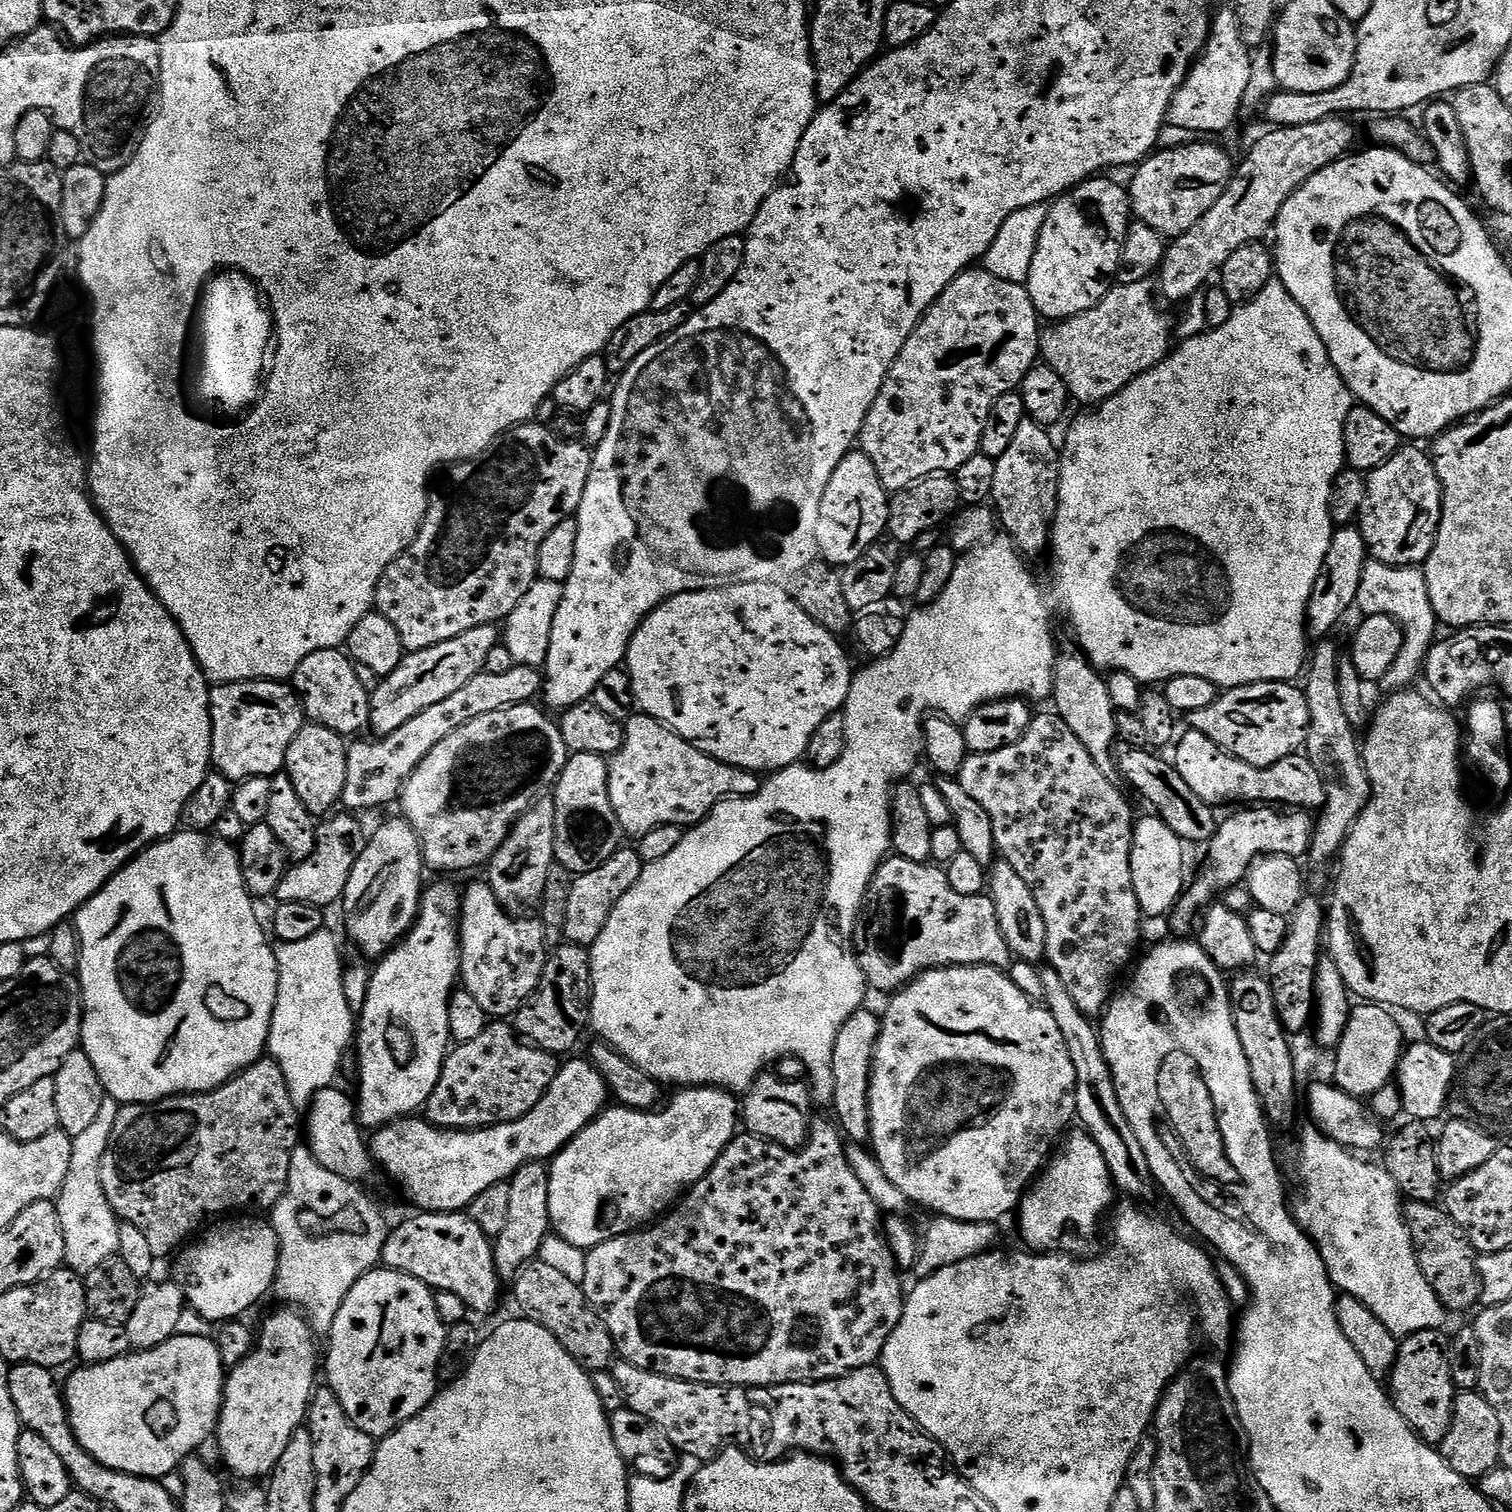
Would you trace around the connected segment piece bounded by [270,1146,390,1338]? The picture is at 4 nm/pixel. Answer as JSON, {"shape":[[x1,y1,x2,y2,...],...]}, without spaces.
{"shape":[[297,1146,294,1154,290,1154,290,1178,286,1190,282,1194,282,1198,276,1205,270,1209,270,1223,272,1229,276,1231,276,1237,280,1240,280,1261,276,1267,276,1283,274,1285,275,1295,280,1295,284,1299,283,1303,288,1306,295,1306,302,1313,305,1320,312,1327,313,1333,317,1337,327,1337,334,1326,334,1318,338,1314,338,1310,342,1306,342,1302,346,1298,346,1294,350,1294,350,1290,355,1286,357,1280,363,1278,367,1272,372,1271,381,1263,384,1252,384,1242,390,1231,390,1224,384,1221,384,1216,380,1213,380,1208,363,1192,361,1185,354,1180,347,1180,338,1174,326,1170,326,1166,322,1166,322,1162,318,1162,318,1158,314,1158,314,1154,307,1146]]}

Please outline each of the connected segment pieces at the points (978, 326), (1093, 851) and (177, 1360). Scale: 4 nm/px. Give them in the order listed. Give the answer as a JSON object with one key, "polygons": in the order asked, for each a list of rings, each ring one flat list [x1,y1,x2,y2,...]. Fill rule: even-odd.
{"polygons":[[[973,266,952,279,950,286,946,286,946,290,941,296,930,305,924,317,920,319,920,323,916,325,916,329,910,334,910,338,902,346,898,358,892,363,892,368,888,371,888,376,885,378,883,386,880,387,880,392,874,398,874,402,866,414,858,437,859,451,865,452,870,458,870,462,874,462,874,470,878,474,885,492,889,494,900,492,916,480,932,476,935,472,955,474,958,466,962,466,962,462,966,462,966,458,980,452,982,430,994,402,1002,394,1015,392,1019,389,1020,383,1024,381,1024,375,1032,369,1040,356,1041,335,1042,320,1025,285,1006,282,1002,278,994,278,994,274,984,271,980,266]],[[1049,714,1049,716,1033,715,1030,726,1018,742,1010,746,1002,746,1002,750,993,752,973,752,962,762,962,770,958,777,962,790,970,794,982,805,982,810,990,814,990,826,994,826,994,842,999,859,1010,862,1014,870,1022,877,1022,882,1030,886,1030,894,1034,894,1034,902,1038,902,1038,910,1042,914,1042,922,1046,928,1046,950,1044,955,1047,963,1062,978,1062,983,1066,990,1070,990,1070,998,1074,998,1074,1003,1078,1005,1078,1010,1090,1018,1096,1018,1103,1013,1110,997,1113,995,1112,983,1116,980,1116,975,1127,966,1133,963,1137,955,1136,947,1140,944,1140,920,1142,913,1138,906,1138,898,1134,894,1134,882,1130,878,1130,846,1132,845,1132,826,1134,815,1132,808,1128,805,1128,800,1115,788,1113,777,1102,774,1098,766,1094,766,1094,758,1078,742,1078,737,1074,735,1074,730,1066,726,1066,722,1060,716]],[[173,1336,162,1346,151,1348,145,1352,129,1351,126,1356,119,1356,101,1364,80,1366,80,1369,63,1385,64,1405,68,1408,68,1420,72,1423,72,1432,78,1442,102,1466,115,1472,125,1472,131,1476,145,1476,148,1480,160,1480,177,1471,180,1464,188,1456,193,1455,215,1433,220,1423,220,1407,224,1405,224,1381,226,1379,226,1365,222,1362,220,1352,216,1348,215,1339,206,1336]]]}

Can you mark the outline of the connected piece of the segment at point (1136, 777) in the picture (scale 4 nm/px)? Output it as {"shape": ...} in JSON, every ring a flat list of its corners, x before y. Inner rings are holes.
{"shape":[[1126,743,1119,745,1118,752,1119,775,1121,777,1124,775,1125,782,1134,791,1141,792,1152,803,1151,811,1161,816,1166,826,1174,830,1174,834,1178,834,1185,842,1191,842,1191,840,1207,842,1211,839,1218,825,1218,816,1212,813,1215,812,1213,805,1194,794,1172,762,1167,759,1164,761,1155,751,1132,748]]}

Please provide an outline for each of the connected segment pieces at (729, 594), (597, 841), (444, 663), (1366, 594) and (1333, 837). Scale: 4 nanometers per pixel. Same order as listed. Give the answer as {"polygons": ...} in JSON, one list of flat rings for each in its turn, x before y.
{"polygons":[[[749,582,747,584,730,584,727,586,713,586,701,588,698,592,680,592,677,596,659,604,654,611,641,622,632,640,628,643,628,655,626,657,626,671,632,679,632,689,636,699,636,708,643,715,652,716,668,725,683,740,693,741,698,750,702,750,707,756,721,760,727,764,733,764,736,768,747,768,757,774,774,773,781,768,788,768,791,764,805,759,810,738,818,726,828,716,837,715,843,709,846,698,850,694,850,686,854,675,854,667,848,661,844,648,839,644,837,637,827,632,794,598,790,598,787,587,769,582]],[[573,752,568,757,566,766,554,785,556,796,551,797,554,806,554,854,555,863,562,865,567,872,579,874,598,870,602,862,606,862,622,846,622,833,618,814,614,814,614,806,608,793,608,760,598,754,582,754]],[[487,624,474,630,466,630,466,634,458,634,458,638,450,638,446,642,438,642,438,646,430,646,426,650,418,650,405,655,404,661,394,670,394,674,383,677,378,686,370,694,370,718,368,723,376,736,385,736,398,730,414,714,422,714,426,706,435,706,450,694,462,690,470,678,484,671,486,654,494,650,498,642,497,625]],[[1365,563,1362,578,1358,582,1355,607,1361,608,1364,616,1388,616,1402,629,1400,653,1394,657,1387,672,1380,677,1378,684,1388,692,1405,689,1412,679,1422,672,1428,650,1437,639,1438,621,1434,606,1430,606,1430,594,1426,590,1426,578,1419,567,1395,568,1389,564]],[[1325,638,1319,643,1315,645,1316,649,1311,649,1310,652,1310,659,1307,661,1306,664,1306,670,1308,668,1308,681,1304,682,1302,684,1302,687,1304,689,1304,697,1306,698,1306,702,1308,703,1308,709,1310,710,1310,722,1308,723,1308,739,1306,741,1306,755,1308,757,1308,760,1314,764,1314,768,1318,770,1318,775,1320,778,1322,778,1322,782,1325,784,1325,802,1323,804,1323,807,1319,809,1318,815,1315,817,1314,820,1314,827,1312,829,1312,840,1309,843,1308,853,1307,853,1307,859,1312,859,1314,863,1316,864,1328,864,1337,859,1340,854,1340,847,1344,845,1344,839,1348,837,1348,831,1352,829,1354,826,1354,822,1357,818,1362,814,1362,810,1368,805,1368,799,1372,796,1372,783,1370,782,1368,775,1366,774,1366,770,1364,769,1364,758,1361,752,1361,749,1358,747,1358,736,1357,733,1352,728,1350,722,1346,720,1345,712,1342,711,1341,707,1341,700,1338,698,1338,662,1341,655,1341,649,1336,649,1336,644,1333,641,1332,638]]]}

